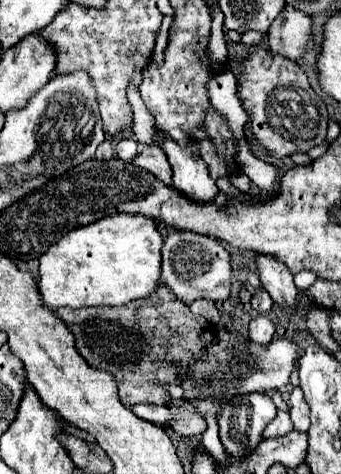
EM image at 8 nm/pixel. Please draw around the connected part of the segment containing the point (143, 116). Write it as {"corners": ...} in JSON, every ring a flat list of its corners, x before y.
{"corners":[[130,87,128,89,128,101,132,105,132,111,134,111,134,125,132,125,132,133,134,137,144,143,144,145,160,145,154,141,154,135,156,135,156,125,154,125,154,117,150,115,150,111,146,109,146,105,142,103,140,99,140,93]]}

